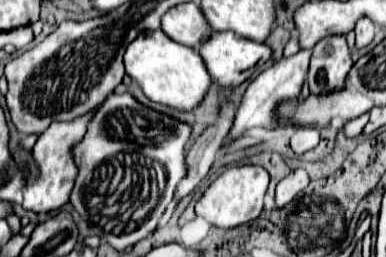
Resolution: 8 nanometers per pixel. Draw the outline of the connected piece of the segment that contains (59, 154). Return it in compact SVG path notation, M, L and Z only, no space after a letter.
M89 112L81 118L75 118L71 122L53 122L53 126L49 126L49 130L45 130L39 136L37 144L33 146L33 162L37 164L39 174L37 174L37 178L31 178L31 182L23 194L23 204L21 204L23 210L35 212L35 214L49 214L69 202L69 192L71 192L73 180L77 176L77 168L71 158L71 148L85 136L91 116L93 116L93 112Z

